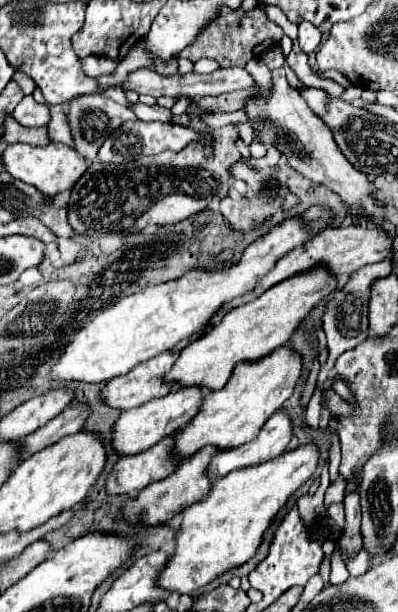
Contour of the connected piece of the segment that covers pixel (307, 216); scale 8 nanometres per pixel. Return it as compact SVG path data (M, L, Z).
M311 205L301 215L273 225L269 233L247 245L237 263L215 269L193 269L179 279L147 287L135 295L123 297L121 301L99 313L75 335L75 339L61 355L59 363L53 367L51 377L55 381L63 381L59 385L69 385L73 381L109 381L113 377L119 377L121 373L127 373L137 363L171 349L173 345L177 345L177 341L189 339L193 333L203 335L221 305L227 305L229 301L253 291L257 281L265 277L269 269L273 269L277 257L283 257L285 253L297 249L297 245L305 245L317 233L321 233L321 229L333 227L335 221L337 213L329 205Z

